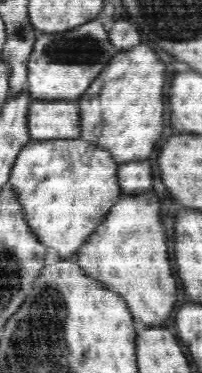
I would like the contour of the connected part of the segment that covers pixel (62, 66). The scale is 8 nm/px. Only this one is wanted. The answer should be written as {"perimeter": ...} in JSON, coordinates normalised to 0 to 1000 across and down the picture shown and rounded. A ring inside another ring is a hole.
{"perimeter":[[[480,48],[327,83],[183,88],[153,150],[134,161],[134,241],[153,244],[158,268],[391,268],[545,155],[584,142],[579,126],[530,97],[510,59]]]}

